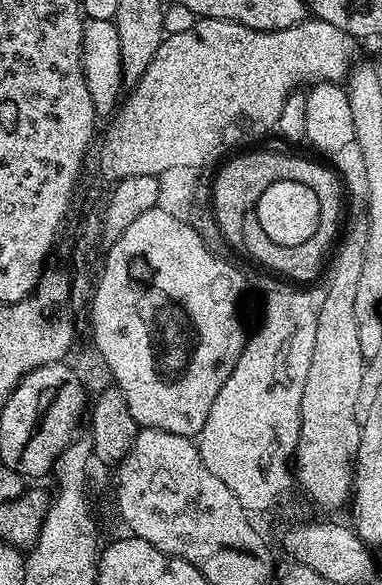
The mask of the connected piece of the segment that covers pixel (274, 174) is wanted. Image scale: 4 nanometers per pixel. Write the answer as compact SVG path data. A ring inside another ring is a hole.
M242 150L234 154L239 154L239 156L231 155L229 159L221 165L223 168L220 169L218 173L213 173L212 206L215 210L215 218L218 221L225 219L221 210L224 206L224 202L228 200L245 202L248 198L254 198L258 201L260 194L264 194L264 190L268 190L268 186L272 186L272 182L276 182L277 180L304 182L310 186L312 194L316 194L316 202L322 200L322 204L320 205L322 236L330 236L330 224L336 224L334 222L334 216L340 220L342 220L344 216L344 208L342 207L342 200L344 201L344 185L341 176L334 171L333 167L331 167L329 163L321 164L318 160L309 160L306 156L293 156L290 152L246 151L250 150Z

